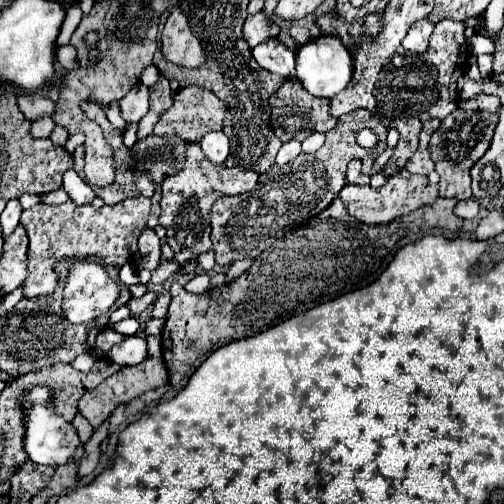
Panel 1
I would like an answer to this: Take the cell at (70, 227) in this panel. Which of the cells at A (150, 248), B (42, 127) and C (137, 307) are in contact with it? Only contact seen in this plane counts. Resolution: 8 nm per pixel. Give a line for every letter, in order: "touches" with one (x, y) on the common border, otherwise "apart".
A: touches (137, 242)
B: apart
C: apart

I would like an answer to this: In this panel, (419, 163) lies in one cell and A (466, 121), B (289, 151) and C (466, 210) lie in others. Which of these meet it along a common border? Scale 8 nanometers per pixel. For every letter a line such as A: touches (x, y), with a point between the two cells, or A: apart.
A: touches (429, 143)
B: apart
C: apart

